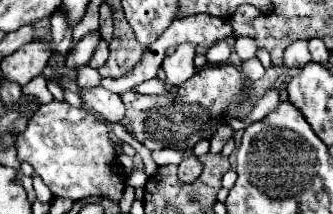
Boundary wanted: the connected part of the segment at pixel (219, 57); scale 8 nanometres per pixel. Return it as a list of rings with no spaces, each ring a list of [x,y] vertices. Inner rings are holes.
[[[222,42],[210,47],[205,53],[205,56],[210,64],[220,64],[228,60],[230,53],[231,49],[229,45]]]

